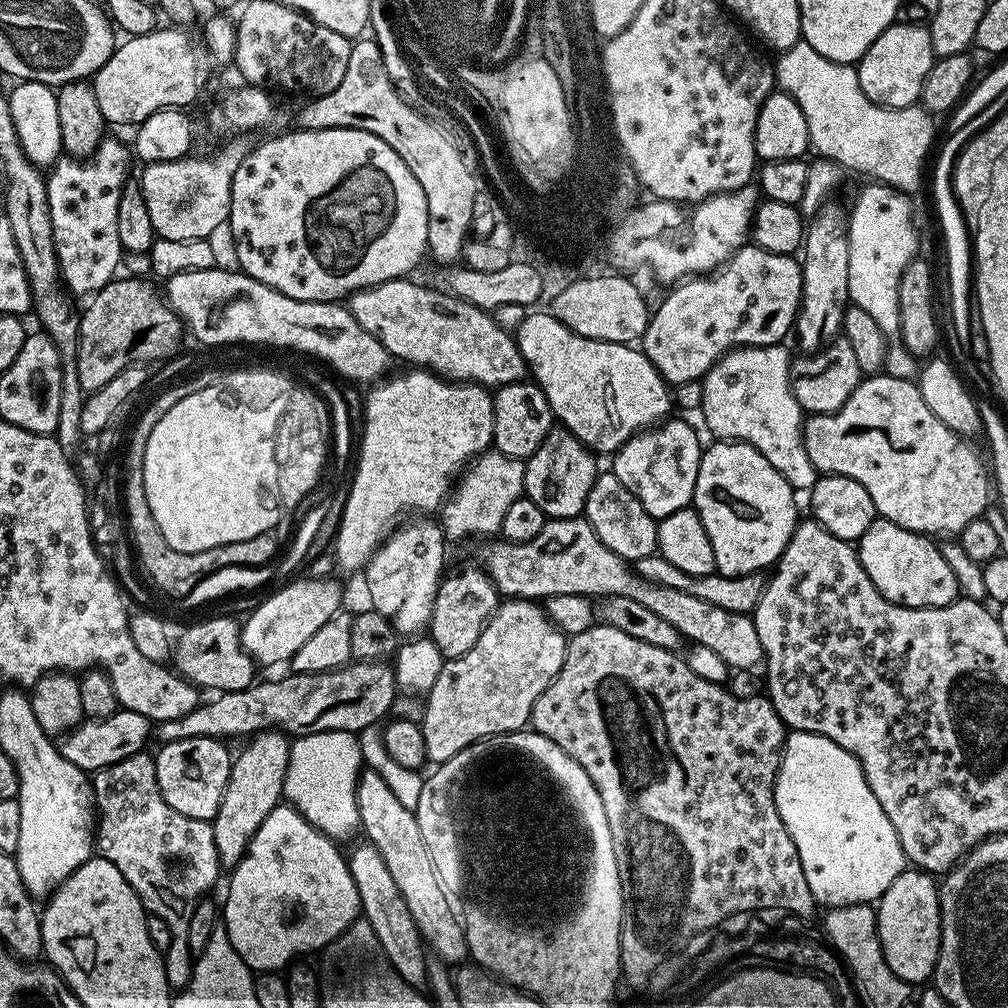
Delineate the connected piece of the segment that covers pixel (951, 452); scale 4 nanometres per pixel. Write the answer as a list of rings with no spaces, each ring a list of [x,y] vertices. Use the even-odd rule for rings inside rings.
[[[887,374],[869,375],[861,379],[859,386],[846,398],[846,402],[836,412],[817,412],[809,415],[804,422],[804,445],[806,454],[810,454],[810,462],[814,462],[817,473],[825,476],[845,476],[854,478],[854,482],[859,482],[866,489],[866,494],[870,494],[870,502],[874,502],[876,515],[881,520],[894,522],[894,526],[902,526],[911,532],[920,532],[923,536],[929,538],[956,538],[959,537],[960,531],[970,522],[981,519],[985,515],[984,507],[988,504],[988,490],[990,494],[990,476],[986,471],[986,464],[980,461],[980,456],[971,448],[969,441],[963,436],[959,436],[954,430],[950,430],[922,402],[922,394],[919,387],[912,380],[903,380],[894,378]]]

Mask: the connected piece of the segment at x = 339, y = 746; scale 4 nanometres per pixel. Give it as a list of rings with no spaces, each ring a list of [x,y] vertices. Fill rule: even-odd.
[[[357,733],[306,734],[295,737],[291,745],[283,799],[297,808],[320,832],[343,842],[352,831],[360,828],[356,786],[360,782],[362,761]]]

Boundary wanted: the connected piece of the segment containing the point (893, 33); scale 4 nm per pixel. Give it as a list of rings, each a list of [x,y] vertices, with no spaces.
[[[897,22],[874,38],[870,50],[866,50],[864,57],[855,65],[855,70],[863,93],[872,102],[888,108],[910,107],[919,101],[922,86],[937,59],[925,25]]]

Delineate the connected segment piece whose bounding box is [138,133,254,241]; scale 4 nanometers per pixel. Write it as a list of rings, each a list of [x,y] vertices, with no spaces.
[[[235,133],[227,139],[229,141],[218,154],[210,159],[187,156],[182,159],[147,164],[142,168],[142,178],[139,177],[138,180],[140,192],[143,194],[151,225],[154,226],[158,238],[169,238],[171,241],[209,239],[220,226],[222,228],[227,223],[232,201],[233,176],[241,165],[242,158],[254,147],[254,142],[250,139],[252,138],[249,133]]]

